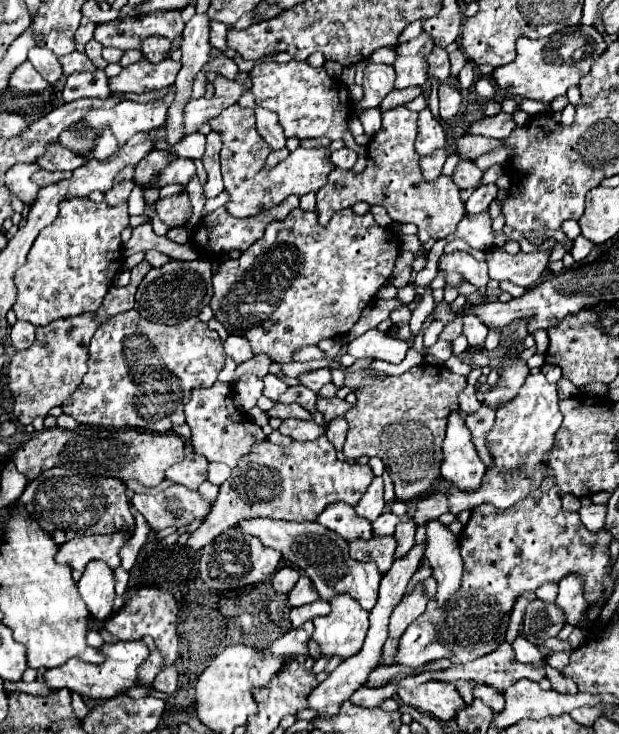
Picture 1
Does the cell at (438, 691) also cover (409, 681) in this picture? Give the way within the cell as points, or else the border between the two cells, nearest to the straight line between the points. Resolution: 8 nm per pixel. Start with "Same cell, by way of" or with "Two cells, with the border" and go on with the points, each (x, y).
Two cells, with the border (398, 690), (411, 690), (417, 688), (421, 683), (425, 684), (427, 681), (432, 680), (447, 682), (456, 685)

